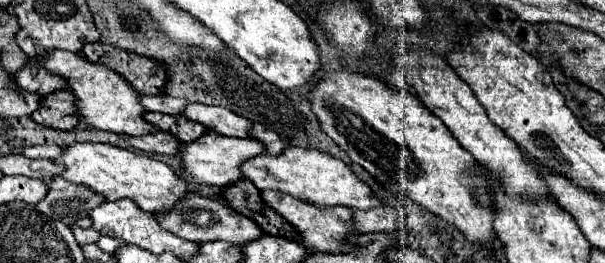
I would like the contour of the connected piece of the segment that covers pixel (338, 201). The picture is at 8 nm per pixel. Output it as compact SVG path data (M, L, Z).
M252 124L250 138L260 140L264 144L264 152L268 154L268 156L260 154L256 158L250 158L240 166L242 176L246 180L250 180L258 190L268 188L268 190L286 192L290 196L304 198L304 200L314 202L318 206L348 206L348 208L360 208L360 210L382 206L382 202L372 194L372 190L362 180L358 180L350 172L350 168L346 164L342 164L338 158L326 156L324 152L306 150L306 148L304 150L294 148L294 146L286 148L288 146L286 140L282 140L276 132L264 128L262 124Z

